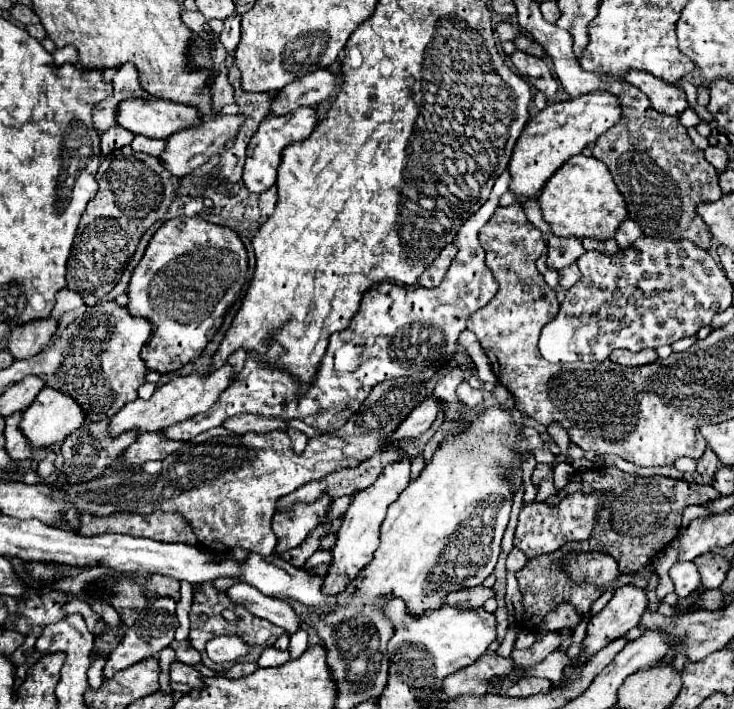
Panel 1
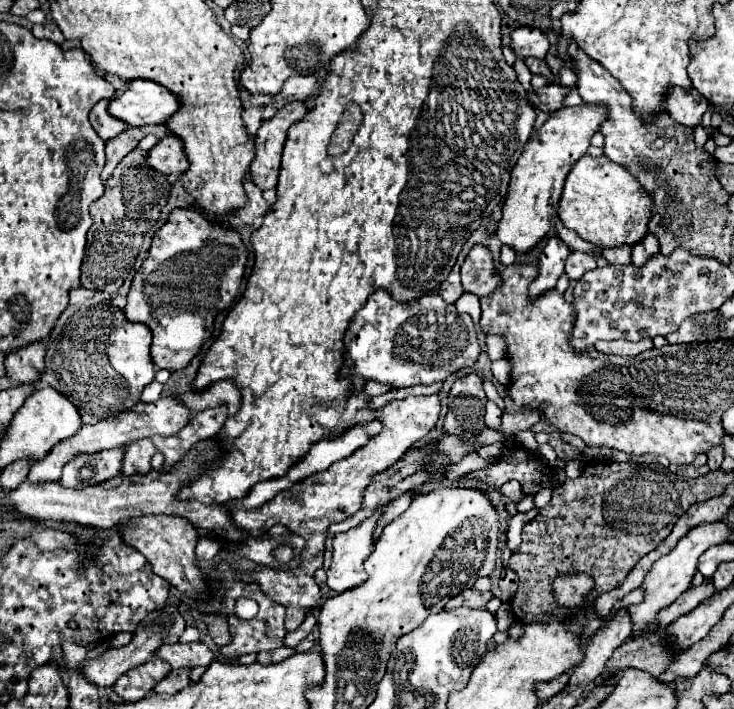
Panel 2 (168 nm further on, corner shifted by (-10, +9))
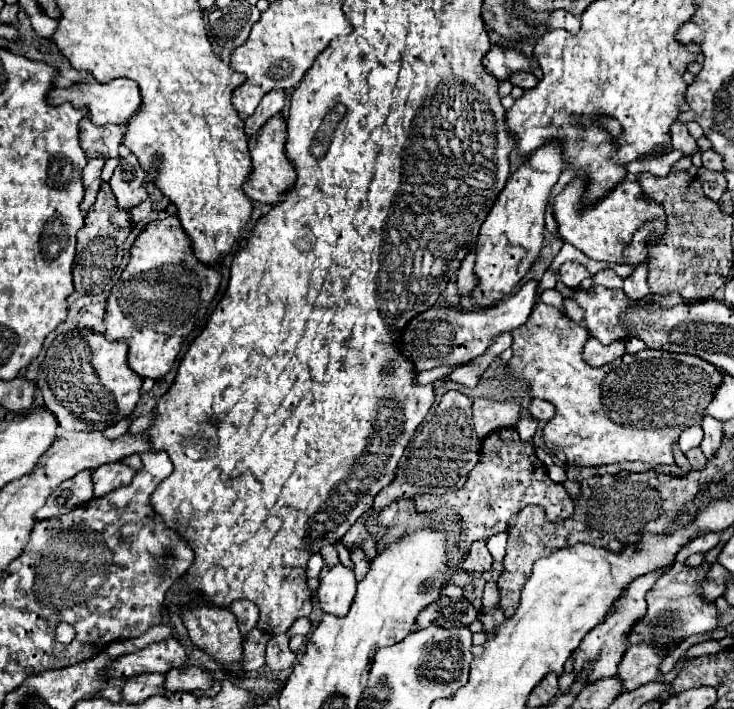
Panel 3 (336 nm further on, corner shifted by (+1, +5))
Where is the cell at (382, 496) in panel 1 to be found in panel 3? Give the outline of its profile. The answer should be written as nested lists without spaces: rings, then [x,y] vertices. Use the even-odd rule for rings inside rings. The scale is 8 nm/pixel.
[[[342,562],[336,566],[324,566],[320,574],[320,608],[336,616],[344,616],[356,594],[356,576],[354,570]]]

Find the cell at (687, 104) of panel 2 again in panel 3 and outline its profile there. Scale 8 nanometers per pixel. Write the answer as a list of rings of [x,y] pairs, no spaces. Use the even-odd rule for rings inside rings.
[[[684,122],[672,124],[670,136],[672,136],[672,148],[678,148],[678,150],[682,150],[682,152],[688,154],[688,156],[694,154],[694,150],[696,150],[696,140],[690,136],[690,132],[688,132],[688,128],[686,128]]]

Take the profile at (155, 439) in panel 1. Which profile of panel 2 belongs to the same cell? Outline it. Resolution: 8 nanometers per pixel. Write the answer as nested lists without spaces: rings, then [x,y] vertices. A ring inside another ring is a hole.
[[[137,440],[135,444],[129,444],[125,448],[125,456],[123,456],[123,464],[121,464],[121,474],[131,476],[131,474],[147,474],[151,470],[149,462],[151,456],[157,452],[157,448],[153,446],[153,442],[147,440]]]

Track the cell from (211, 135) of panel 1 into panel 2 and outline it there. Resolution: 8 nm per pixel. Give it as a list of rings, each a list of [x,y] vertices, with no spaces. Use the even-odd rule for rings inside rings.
[[[165,136],[147,154],[147,168],[163,174],[183,174],[189,160],[183,152],[183,144],[175,136]]]

